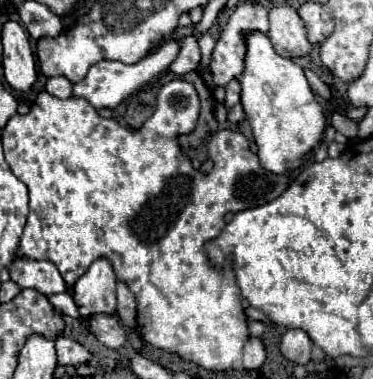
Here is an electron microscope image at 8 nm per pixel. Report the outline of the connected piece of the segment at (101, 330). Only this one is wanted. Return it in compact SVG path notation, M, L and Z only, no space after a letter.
M92 316L90 330L104 346L108 346L110 350L116 350L116 352L120 352L128 342L126 330L122 328L120 320L114 316Z

